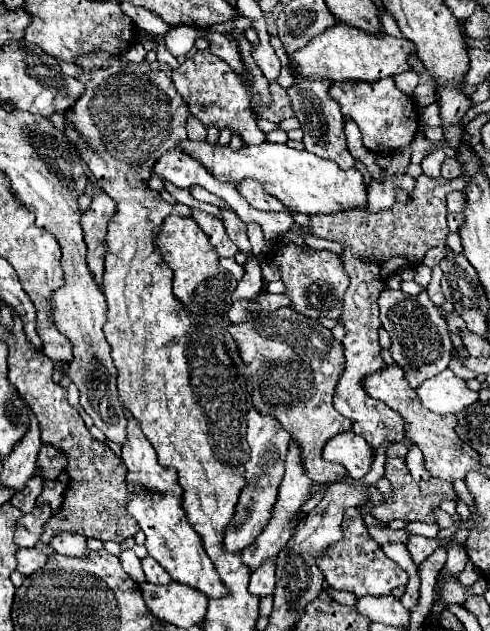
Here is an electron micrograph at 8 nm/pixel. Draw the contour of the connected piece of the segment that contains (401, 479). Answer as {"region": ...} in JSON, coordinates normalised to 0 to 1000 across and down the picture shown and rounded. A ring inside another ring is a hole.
{"region":[[[798,724],[786,731],[786,756],[794,759],[798,772],[802,772],[802,784],[798,788],[782,788],[782,794],[773,800],[757,800],[757,797],[741,797],[733,800],[737,810],[753,813],[761,823],[778,826],[778,829],[794,829],[798,819],[814,819],[822,826],[863,826],[863,829],[884,829],[892,832],[892,819],[888,819],[888,803],[910,792],[933,792],[933,784],[924,778],[924,769],[900,759],[876,759],[876,762],[843,762],[831,734],[822,724]]]}

